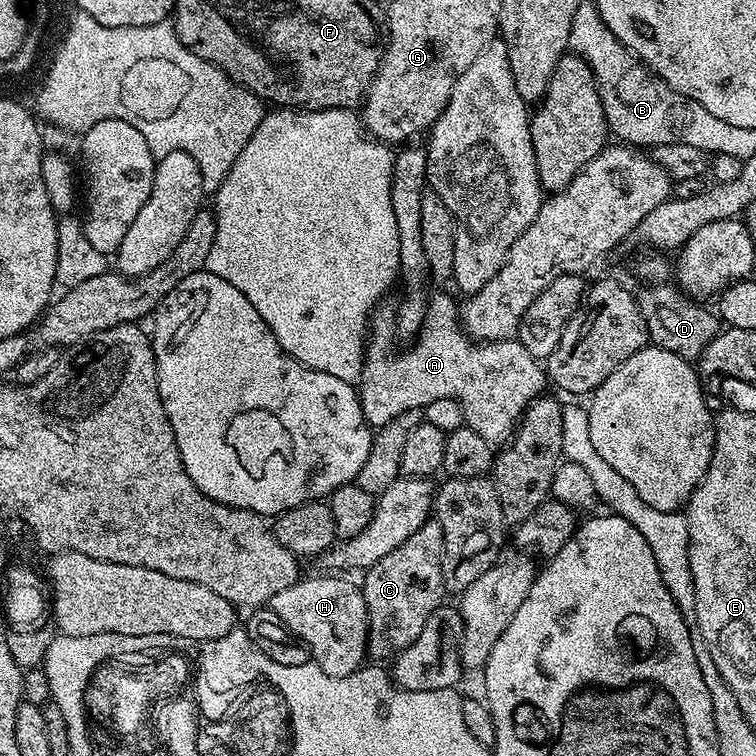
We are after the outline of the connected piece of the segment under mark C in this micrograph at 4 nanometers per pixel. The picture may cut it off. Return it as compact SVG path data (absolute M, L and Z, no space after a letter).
M430 518L402 546L390 550L386 558L374 562L372 568L363 573L362 591L366 598L368 611L368 656L373 661L391 661L406 646L422 634L422 626L426 626L426 618L441 607L443 596L446 596L444 579L442 578L442 554L444 539L442 526L436 519Z

